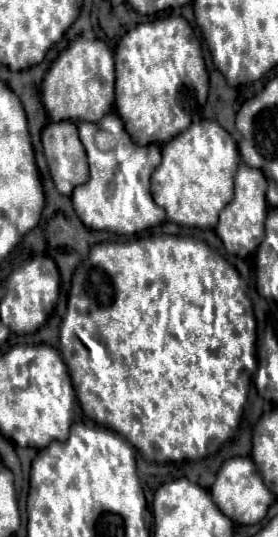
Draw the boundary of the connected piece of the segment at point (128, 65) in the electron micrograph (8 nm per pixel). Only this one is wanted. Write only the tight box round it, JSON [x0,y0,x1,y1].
[115,16,207,146]

